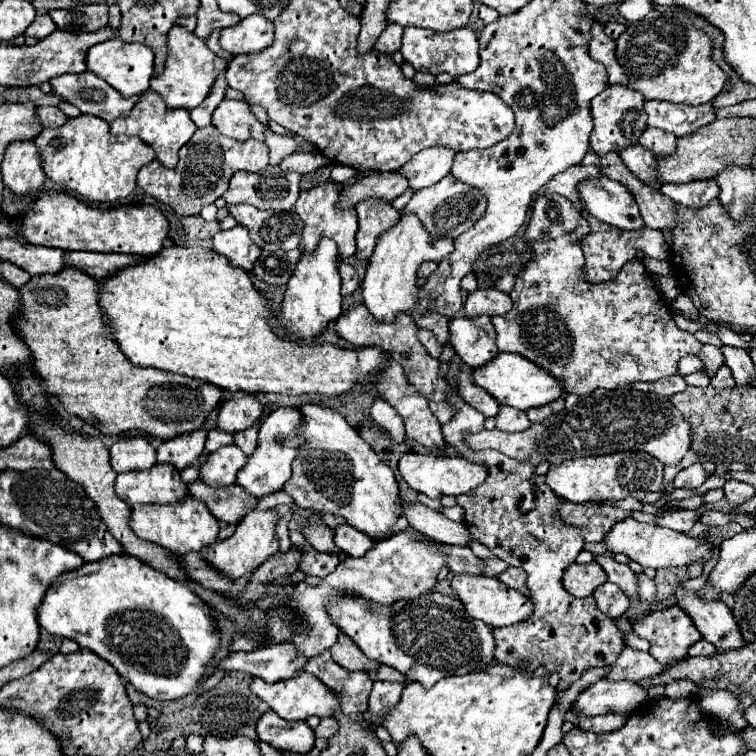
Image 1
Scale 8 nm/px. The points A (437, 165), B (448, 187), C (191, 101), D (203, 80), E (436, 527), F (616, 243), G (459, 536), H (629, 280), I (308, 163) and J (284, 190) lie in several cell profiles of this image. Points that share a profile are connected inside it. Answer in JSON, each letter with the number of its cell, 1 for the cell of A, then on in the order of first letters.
{"A":1,"B":2,"C":3,"D":3,"E":4,"F":5,"G":4,"H":6,"I":7,"J":8}

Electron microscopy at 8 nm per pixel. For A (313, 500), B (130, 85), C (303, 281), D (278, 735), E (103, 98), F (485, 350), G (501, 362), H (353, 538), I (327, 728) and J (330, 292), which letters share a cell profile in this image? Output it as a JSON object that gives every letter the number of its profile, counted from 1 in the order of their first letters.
{"A":1,"B":2,"C":3,"D":4,"E":5,"F":6,"G":7,"H":8,"I":9,"J":3}

